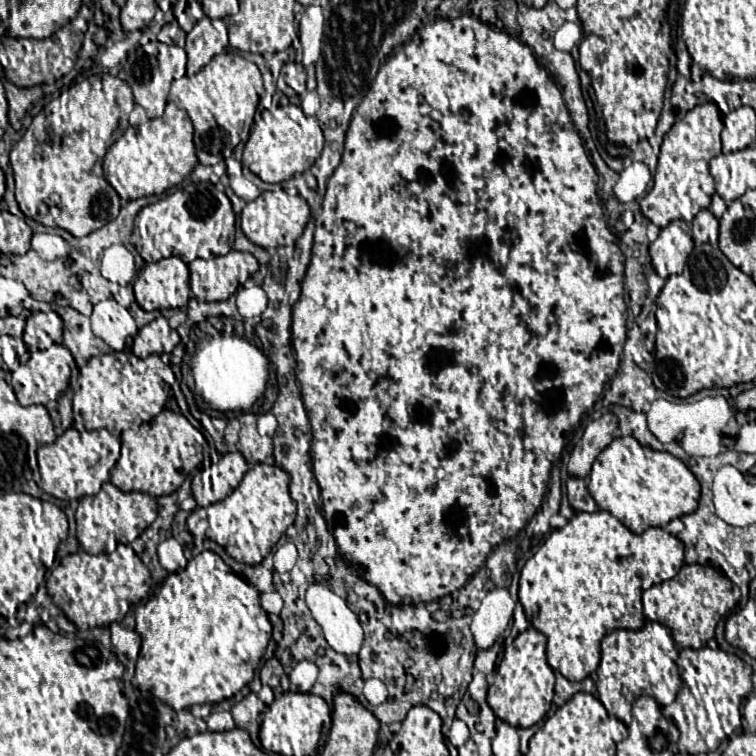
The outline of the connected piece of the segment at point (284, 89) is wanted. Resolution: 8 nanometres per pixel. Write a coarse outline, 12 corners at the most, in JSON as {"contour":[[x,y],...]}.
{"contour":[[301,63],[283,66],[276,87],[287,97],[306,91]]}

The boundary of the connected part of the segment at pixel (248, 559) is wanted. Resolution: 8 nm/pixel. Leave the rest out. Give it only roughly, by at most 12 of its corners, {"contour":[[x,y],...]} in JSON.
{"contour":[[255,463],[187,527],[239,563],[265,559],[297,507],[289,475]]}

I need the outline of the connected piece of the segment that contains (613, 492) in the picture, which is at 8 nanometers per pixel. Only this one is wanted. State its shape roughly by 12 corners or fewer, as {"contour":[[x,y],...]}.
{"contour":[[613,439],[587,483],[633,533],[693,513],[699,481],[667,451]]}

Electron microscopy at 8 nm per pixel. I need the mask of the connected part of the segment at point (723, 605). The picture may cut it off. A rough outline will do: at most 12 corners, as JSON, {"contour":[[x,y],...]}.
{"contour":[[709,565],[643,593],[677,649],[699,649],[737,605],[733,583]]}

